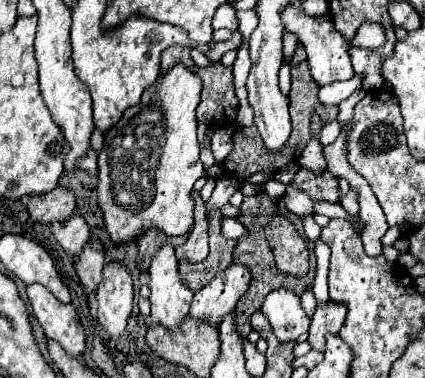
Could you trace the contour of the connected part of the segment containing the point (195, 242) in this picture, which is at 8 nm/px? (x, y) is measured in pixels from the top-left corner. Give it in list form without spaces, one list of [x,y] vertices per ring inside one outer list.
[[[200,197],[194,199],[194,227],[188,235],[188,241],[176,249],[178,261],[188,259],[190,263],[198,263],[208,255],[208,221],[206,221],[206,207]]]

